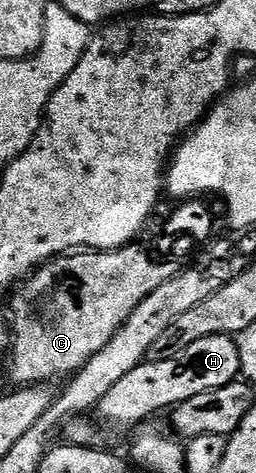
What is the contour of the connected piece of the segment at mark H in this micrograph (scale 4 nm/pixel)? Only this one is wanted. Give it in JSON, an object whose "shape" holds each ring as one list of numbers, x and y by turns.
{"shape":[[210,335,206,339,198,339,198,343,190,343,178,359,146,359,134,367,134,371,118,379,118,383,114,383,110,392,100,400,99,420,109,421,112,425,140,425,159,409,171,411,186,399,194,399,194,395,202,395,202,391,226,387,240,376,240,348,235,340,226,335]]}

